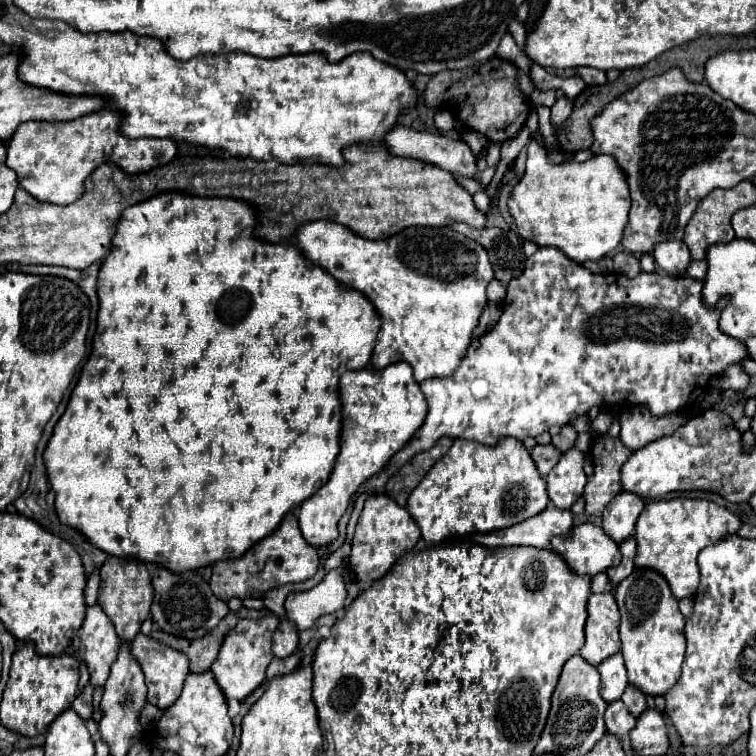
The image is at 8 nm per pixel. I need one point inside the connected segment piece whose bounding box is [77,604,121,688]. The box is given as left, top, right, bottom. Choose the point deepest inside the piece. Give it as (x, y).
(96, 632)

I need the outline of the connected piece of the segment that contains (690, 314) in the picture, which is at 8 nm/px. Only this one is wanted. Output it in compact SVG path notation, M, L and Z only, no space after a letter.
M539 248L533 256L529 256L525 260L525 270L521 276L513 278L509 282L509 290L505 296L505 304L503 304L503 314L501 320L481 338L475 338L461 364L457 366L457 370L451 376L445 378L435 378L435 380L425 380L421 382L421 392L427 400L427 418L421 426L421 430L415 434L413 442L407 444L393 460L391 464L379 474L373 476L369 482L365 482L365 488L385 488L385 482L389 480L391 474L395 474L395 470L399 470L407 458L413 458L415 452L419 450L429 450L431 446L435 446L435 442L441 436L453 436L453 438L465 438L465 440L475 440L475 442L483 442L487 446L497 446L503 438L517 438L517 440L525 440L527 436L537 436L545 430L549 430L551 426L565 426L571 418L573 412L589 412L591 406L601 406L601 408L611 408L611 406L625 406L625 404L647 404L649 410L657 416L661 414L671 414L677 410L688 410L694 406L698 398L709 387L709 380L723 372L729 364L739 364L743 358L747 358L745 354L745 346L741 346L735 338L729 338L727 334L721 334L719 330L719 312L721 306L725 306L725 298L721 298L721 302L717 304L717 308L707 308L705 302L701 302L701 290L703 290L703 282L701 280L693 280L693 278L685 278L685 276L659 276L659 274L639 274L635 278L627 278L623 274L593 274L587 268L583 268L577 262L569 262L569 258L565 258L563 254L559 254L559 250L549 250L549 248Z

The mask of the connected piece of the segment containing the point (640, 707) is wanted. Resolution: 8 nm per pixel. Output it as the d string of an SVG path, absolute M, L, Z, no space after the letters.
M627 686L627 690L623 692L621 700L623 700L623 704L627 706L627 710L629 710L635 718L639 718L641 712L647 708L647 704L645 704L645 696L643 696L637 688L633 688L633 686Z

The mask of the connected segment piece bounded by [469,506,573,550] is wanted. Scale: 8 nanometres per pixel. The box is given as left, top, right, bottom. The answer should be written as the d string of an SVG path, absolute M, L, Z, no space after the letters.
M547 506L545 512L537 514L537 518L529 518L519 522L517 526L509 526L505 530L495 530L487 534L471 534L469 540L473 544L481 544L487 548L511 548L511 546L533 546L533 548L549 548L549 538L557 534L565 534L573 528L571 510L557 510L555 506Z

